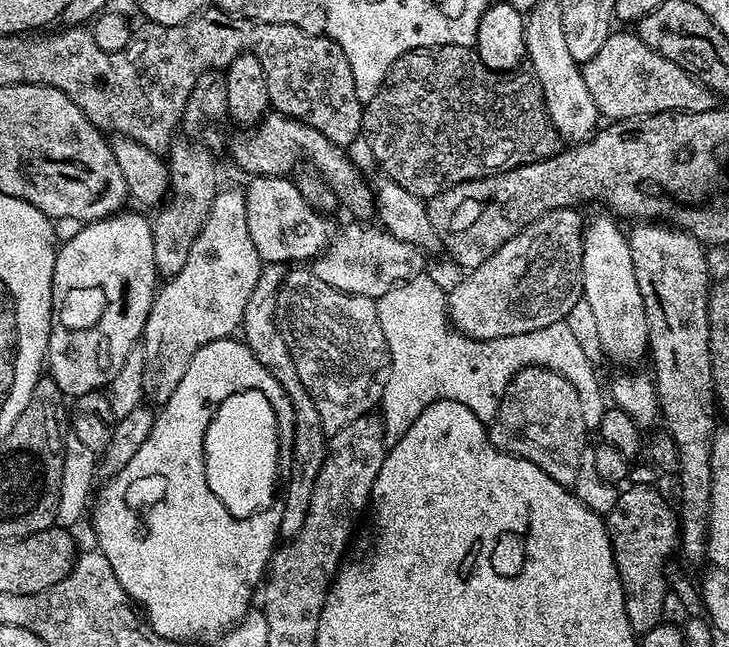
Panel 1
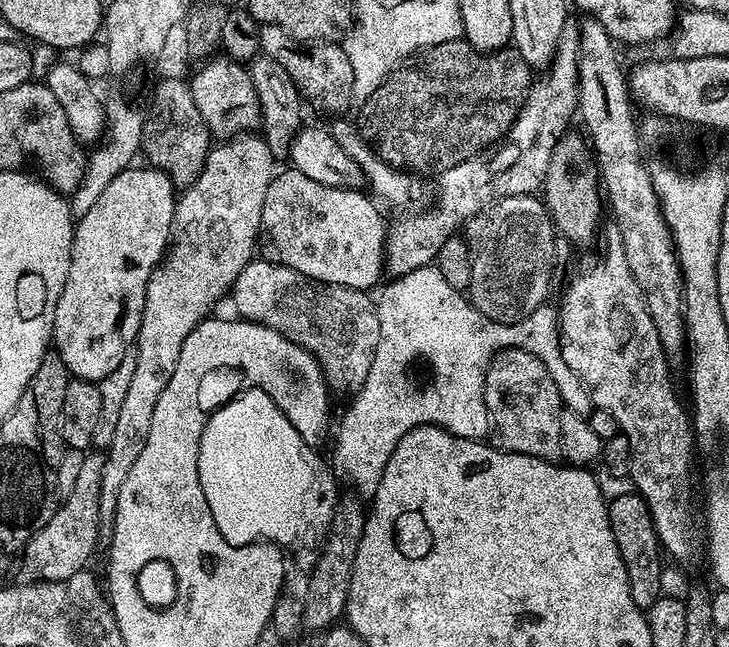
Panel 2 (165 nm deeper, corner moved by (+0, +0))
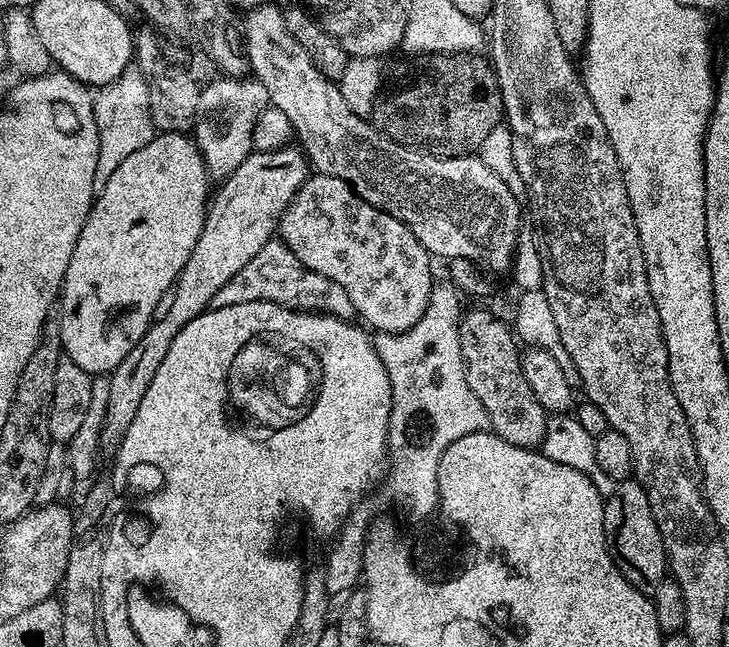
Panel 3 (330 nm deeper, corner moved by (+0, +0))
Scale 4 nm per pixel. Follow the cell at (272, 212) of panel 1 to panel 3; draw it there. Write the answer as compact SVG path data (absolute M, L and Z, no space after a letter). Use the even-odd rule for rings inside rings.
M309 175L294 194L290 206L286 206L280 219L278 236L292 251L294 258L302 262L302 266L322 274L322 278L330 278L330 282L338 282L338 286L346 290L356 316L369 329L376 332L404 332L414 326L418 318L422 318L434 283L433 257L424 249L422 242L414 238L412 231L398 222L398 218L370 206L370 202L361 198L349 184L342 182L342 178Z

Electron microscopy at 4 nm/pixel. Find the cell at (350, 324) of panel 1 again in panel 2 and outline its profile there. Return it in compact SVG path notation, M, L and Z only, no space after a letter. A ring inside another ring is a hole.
M254 258L233 282L230 301L243 319L270 326L281 332L287 340L305 348L320 364L329 389L351 398L366 382L366 374L370 374L370 362L374 362L374 350L380 337L376 300L368 296L371 295L359 288L323 284L311 280L306 274L298 274L298 270L290 270L285 264L275 264L267 258Z

